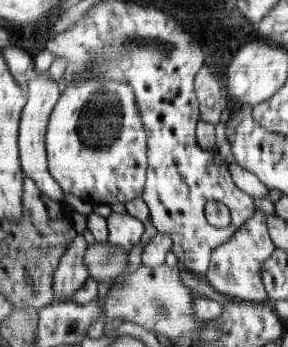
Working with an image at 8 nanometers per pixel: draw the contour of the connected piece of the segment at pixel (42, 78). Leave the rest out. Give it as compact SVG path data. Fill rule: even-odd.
M49 71L34 73L29 80L29 101L24 106L19 129L19 151L21 155L21 167L24 167L26 177L33 179L33 181L37 183L37 187L39 187L49 199L64 204L63 199L65 199L65 195L63 195L63 188L59 187L57 180L53 178L53 175L48 170L48 154L45 145L50 114L56 107L57 99L60 99L59 89L57 89L58 85L55 85L55 82L56 81L51 81Z

